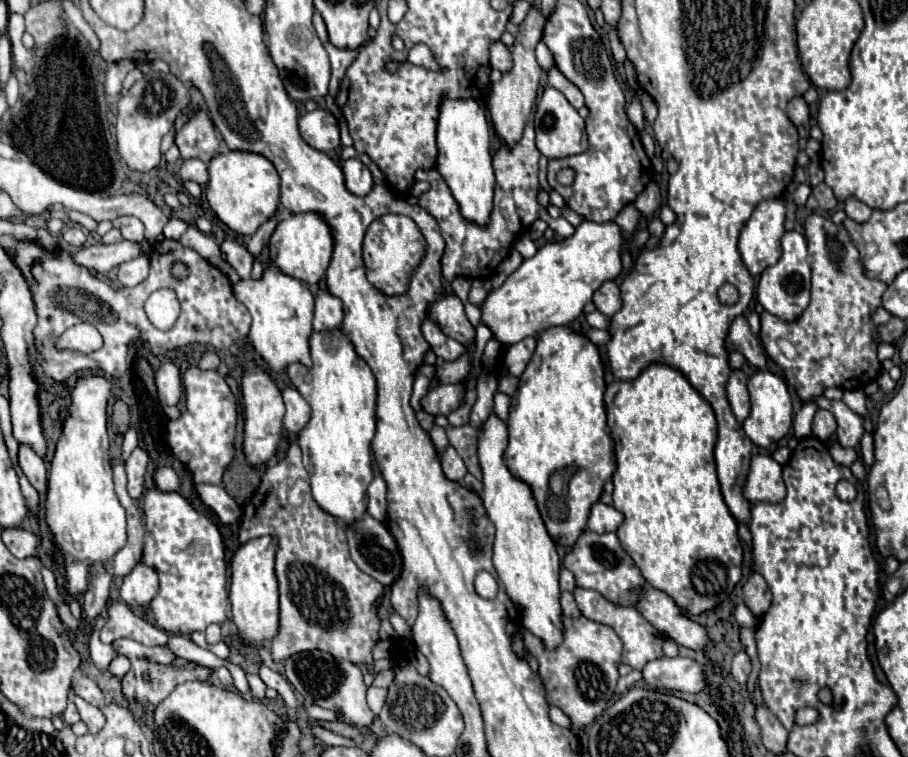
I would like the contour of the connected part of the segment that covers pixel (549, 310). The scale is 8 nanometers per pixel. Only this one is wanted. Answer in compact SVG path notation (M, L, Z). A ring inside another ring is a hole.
M584 220L570 238L542 246L536 256L524 260L498 290L492 290L482 304L482 322L490 326L494 338L504 346L536 336L550 326L572 324L592 300L594 292L604 282L620 276L622 252L638 250L646 240L648 230L636 230L630 240L624 240L622 228L616 222L596 224Z

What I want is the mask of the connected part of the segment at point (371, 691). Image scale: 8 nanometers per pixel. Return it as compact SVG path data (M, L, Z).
M370 686L368 688L368 706L372 708L374 714L380 712L380 708L384 706L384 700L386 700L386 690L384 688L376 688L376 686Z

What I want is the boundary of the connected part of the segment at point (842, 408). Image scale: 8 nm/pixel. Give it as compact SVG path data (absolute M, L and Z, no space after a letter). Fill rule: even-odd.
M824 396L812 398L812 402L816 402L820 408L826 408L834 414L836 422L838 422L838 442L844 448L856 448L862 434L864 434L864 418L856 412L852 412L842 400L828 400Z

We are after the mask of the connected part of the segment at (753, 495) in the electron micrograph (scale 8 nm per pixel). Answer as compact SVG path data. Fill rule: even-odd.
M754 456L744 484L744 498L748 502L780 502L786 496L782 482L782 466L770 456Z

